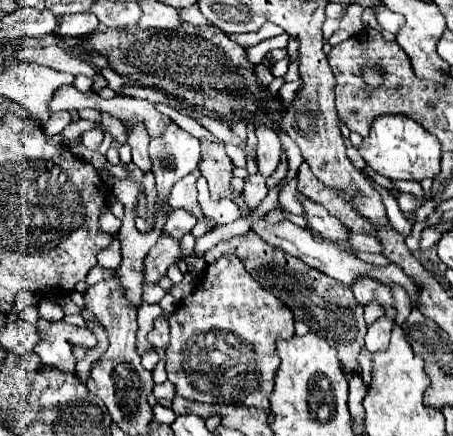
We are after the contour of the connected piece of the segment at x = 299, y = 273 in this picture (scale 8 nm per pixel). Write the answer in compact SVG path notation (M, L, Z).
M248 232L244 236L236 236L216 244L212 250L204 254L204 260L212 264L214 258L218 258L220 254L236 254L244 262L244 266L248 266L248 270L256 270L256 278L260 280L260 284L266 290L272 290L272 294L280 296L280 300L284 300L286 306L294 312L296 320L306 322L312 332L318 332L322 338L330 342L330 346L338 350L338 358L346 376L360 372L358 356L364 348L366 322L362 304L354 298L350 286L344 286L334 278L328 278L328 274L320 274L320 270L310 268L308 264L300 262L284 250L268 246L268 242L264 242L256 232Z

